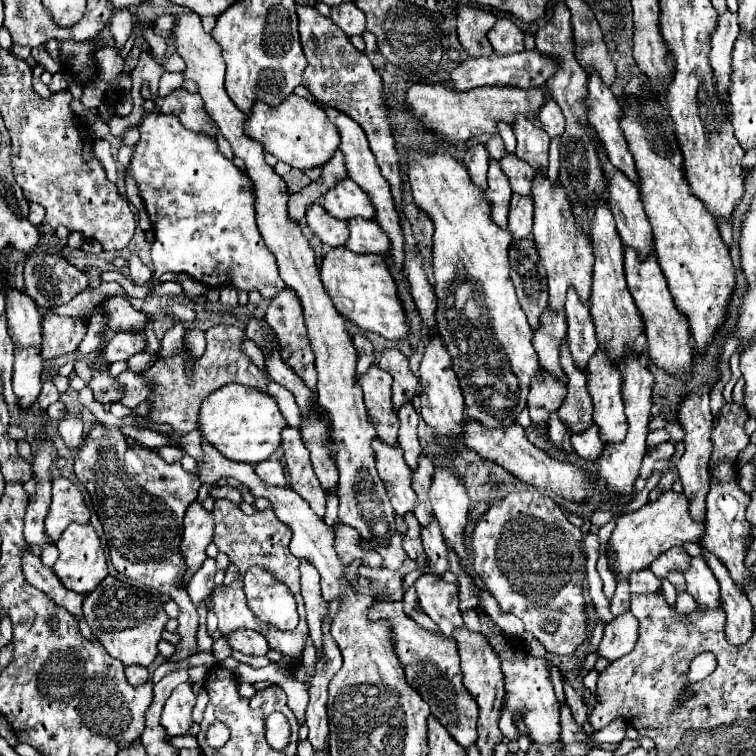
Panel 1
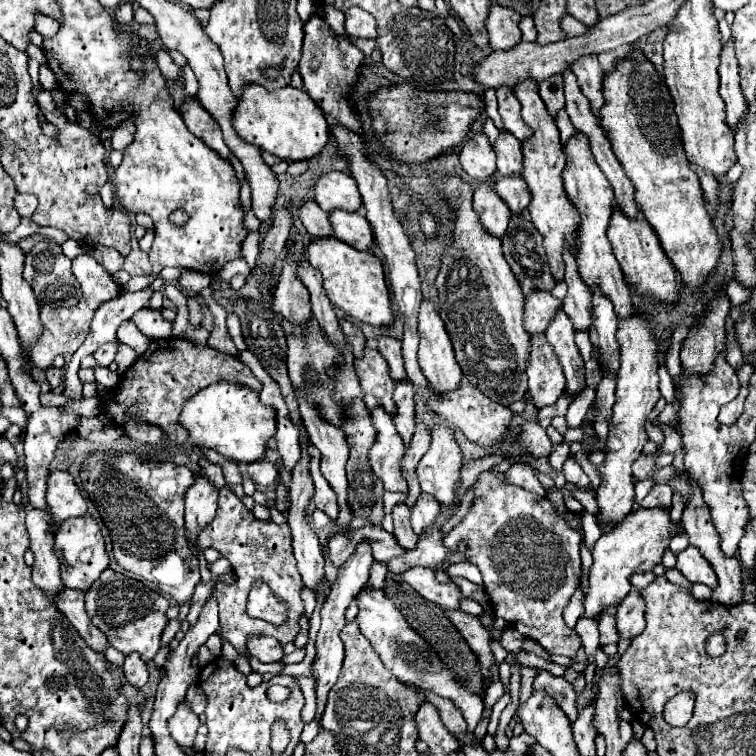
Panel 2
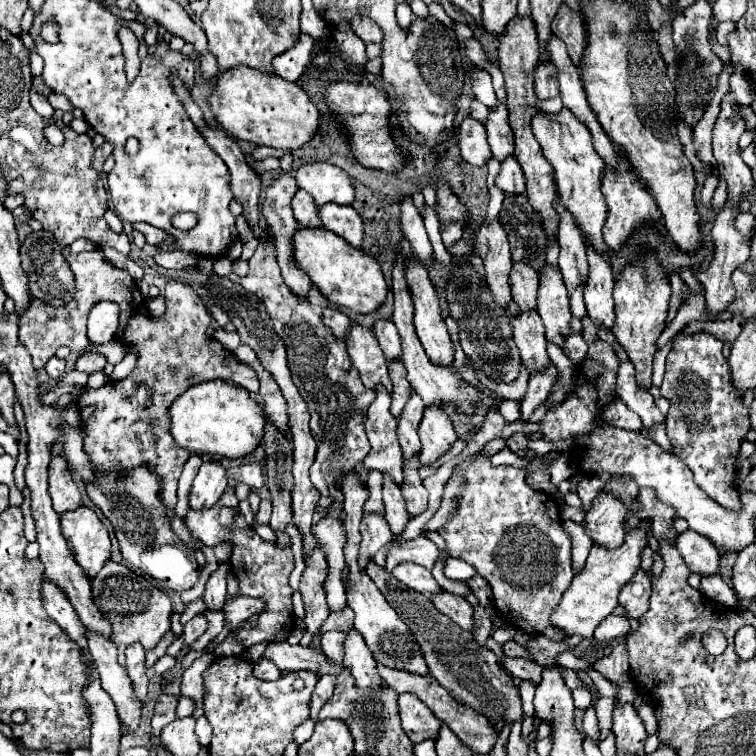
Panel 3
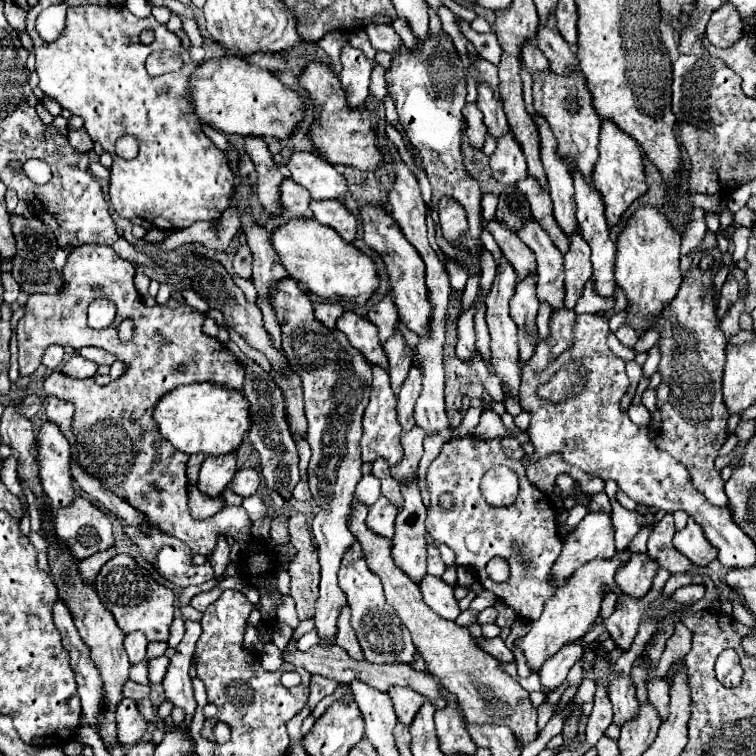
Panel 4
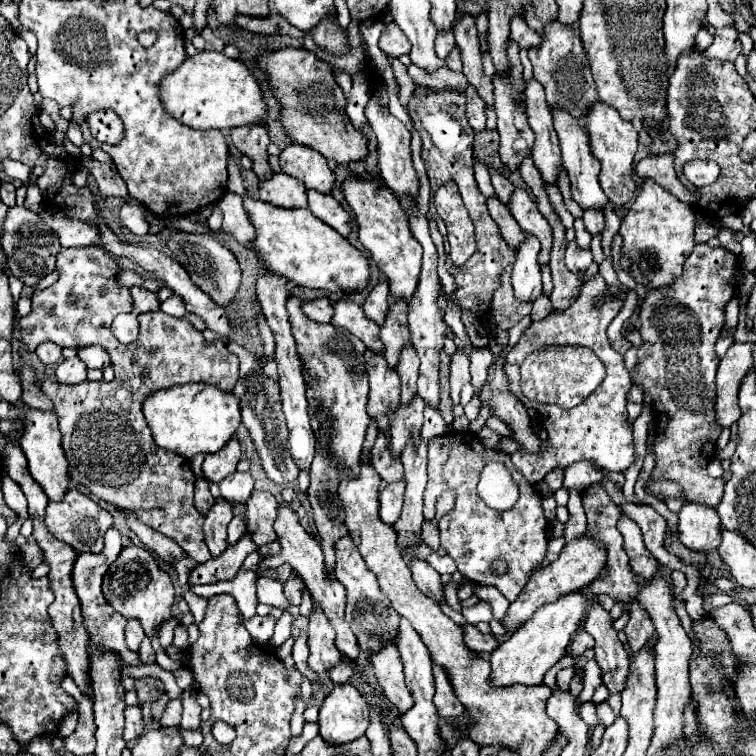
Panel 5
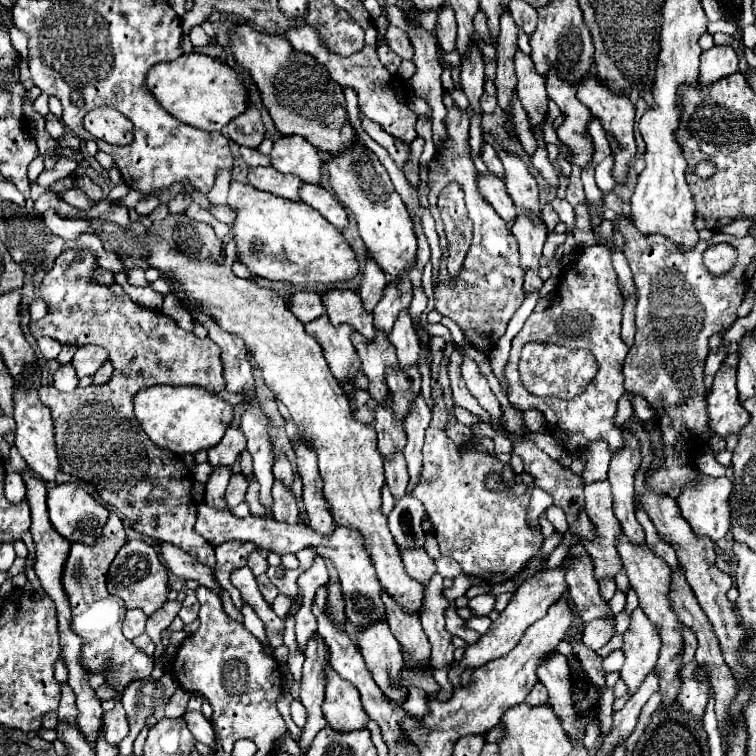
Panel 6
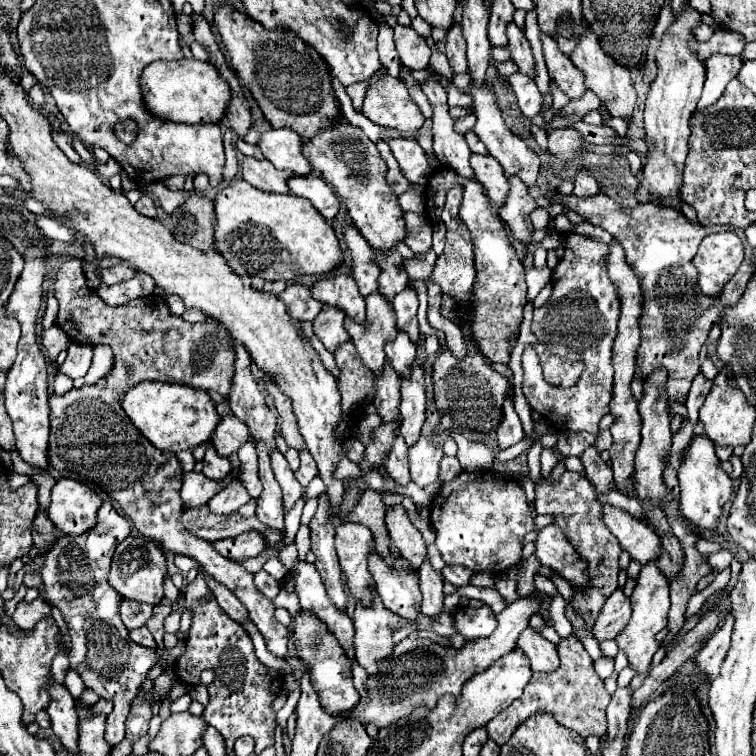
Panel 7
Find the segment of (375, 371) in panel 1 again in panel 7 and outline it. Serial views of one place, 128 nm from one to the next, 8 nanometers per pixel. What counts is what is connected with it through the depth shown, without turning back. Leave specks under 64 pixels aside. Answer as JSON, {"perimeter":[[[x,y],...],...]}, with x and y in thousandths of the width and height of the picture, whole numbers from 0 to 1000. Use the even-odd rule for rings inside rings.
{"perimeter":[[[447,362],[447,365],[439,365],[439,368],[426,368],[410,381],[410,386],[421,399],[452,407],[471,426],[484,423],[481,394],[476,392],[466,365]]]}

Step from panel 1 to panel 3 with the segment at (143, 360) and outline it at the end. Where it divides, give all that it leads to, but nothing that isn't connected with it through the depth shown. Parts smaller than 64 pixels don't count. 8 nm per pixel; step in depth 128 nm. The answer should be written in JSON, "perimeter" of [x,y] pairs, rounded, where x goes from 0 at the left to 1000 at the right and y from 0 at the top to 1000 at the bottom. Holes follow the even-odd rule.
{"perimeter":[[[148,450],[148,455],[132,455],[132,460],[119,460],[119,466],[132,466],[132,471],[138,471],[140,479],[156,481],[167,471],[167,458],[156,450]]]}

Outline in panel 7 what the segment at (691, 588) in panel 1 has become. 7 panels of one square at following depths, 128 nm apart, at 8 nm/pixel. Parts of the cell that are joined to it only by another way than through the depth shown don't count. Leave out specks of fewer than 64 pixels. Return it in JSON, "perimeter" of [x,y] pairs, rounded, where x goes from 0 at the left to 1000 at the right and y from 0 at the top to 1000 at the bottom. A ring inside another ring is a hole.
{"perimeter":[[[918,577],[913,582],[913,590],[907,593],[907,601],[897,619],[897,635],[899,635],[899,675],[910,688],[915,688],[921,696],[942,701],[955,680],[955,669],[968,656],[968,635],[955,622],[952,608],[947,603],[942,582],[934,577]]]}

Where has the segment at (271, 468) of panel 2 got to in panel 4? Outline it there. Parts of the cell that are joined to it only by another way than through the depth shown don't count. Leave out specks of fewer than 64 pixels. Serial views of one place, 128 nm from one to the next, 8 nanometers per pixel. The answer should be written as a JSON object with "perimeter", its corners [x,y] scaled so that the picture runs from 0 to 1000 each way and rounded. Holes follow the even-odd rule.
{"perimeter":[[[325,619],[325,622],[315,622],[307,632],[307,638],[302,640],[302,646],[315,653],[315,656],[333,656],[339,653],[339,646],[344,640],[344,630],[336,619]]]}

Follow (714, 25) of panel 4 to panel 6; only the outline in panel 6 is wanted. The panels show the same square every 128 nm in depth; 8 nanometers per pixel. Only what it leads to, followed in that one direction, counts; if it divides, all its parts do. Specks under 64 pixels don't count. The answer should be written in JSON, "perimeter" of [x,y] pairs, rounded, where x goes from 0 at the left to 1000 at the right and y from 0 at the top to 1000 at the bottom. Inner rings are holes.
{"perimeter":[[[944,61],[931,66],[926,82],[926,116],[937,116],[937,111],[976,95],[976,77],[968,61]]]}

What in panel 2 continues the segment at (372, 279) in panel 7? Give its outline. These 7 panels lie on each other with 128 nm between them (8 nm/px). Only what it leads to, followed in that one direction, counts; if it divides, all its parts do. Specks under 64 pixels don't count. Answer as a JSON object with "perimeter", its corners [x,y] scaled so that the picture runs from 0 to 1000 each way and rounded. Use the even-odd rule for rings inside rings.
{"perimeter":[[[503,444],[500,447],[500,466],[508,471],[513,479],[513,489],[519,503],[534,503],[534,479],[532,479],[532,466],[529,466],[529,450],[521,444]]]}

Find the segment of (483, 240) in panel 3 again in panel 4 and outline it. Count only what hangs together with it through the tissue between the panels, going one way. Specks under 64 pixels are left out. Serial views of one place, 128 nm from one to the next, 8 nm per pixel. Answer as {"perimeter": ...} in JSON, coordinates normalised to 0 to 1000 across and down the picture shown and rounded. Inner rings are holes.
{"perimeter":[[[664,344],[661,354],[659,354],[659,362],[656,362],[656,370],[651,376],[651,384],[643,394],[643,426],[646,426],[646,434],[648,434],[648,444],[651,444],[651,452],[648,452],[648,466],[651,466],[651,474],[648,474],[648,487],[653,489],[653,495],[661,500],[664,508],[672,511],[672,521],[669,529],[667,529],[667,537],[669,537],[669,545],[677,548],[677,550],[685,550],[690,545],[690,537],[685,532],[685,513],[688,513],[688,487],[685,487],[685,447],[683,447],[683,429],[680,423],[675,421],[675,407],[672,407],[672,399],[680,389],[680,378],[683,378],[683,357],[669,347]]]}

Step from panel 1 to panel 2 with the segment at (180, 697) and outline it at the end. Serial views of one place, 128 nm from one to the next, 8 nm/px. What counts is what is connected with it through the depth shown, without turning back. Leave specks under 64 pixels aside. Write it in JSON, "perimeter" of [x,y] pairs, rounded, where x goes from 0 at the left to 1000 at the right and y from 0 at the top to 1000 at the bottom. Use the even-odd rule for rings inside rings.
{"perimeter":[[[238,931],[233,944],[222,952],[222,966],[225,966],[228,976],[238,984],[241,992],[251,992],[254,989],[262,960],[265,960],[262,947],[246,931]]]}

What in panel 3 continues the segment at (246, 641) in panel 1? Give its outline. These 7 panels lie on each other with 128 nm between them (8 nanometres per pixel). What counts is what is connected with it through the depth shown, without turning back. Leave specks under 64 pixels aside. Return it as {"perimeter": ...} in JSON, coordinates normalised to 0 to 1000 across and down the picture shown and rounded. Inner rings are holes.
{"perimeter":[[[357,849],[352,862],[352,870],[357,870],[370,886],[407,886],[421,894],[426,892],[442,892],[447,894],[455,884],[447,878],[439,878],[434,868],[423,857],[399,854],[399,852],[381,852],[381,849]]]}

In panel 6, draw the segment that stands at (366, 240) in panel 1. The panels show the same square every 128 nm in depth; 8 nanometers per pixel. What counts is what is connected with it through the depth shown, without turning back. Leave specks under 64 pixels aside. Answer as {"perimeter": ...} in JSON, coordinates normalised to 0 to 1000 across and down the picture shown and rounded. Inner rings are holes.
{"perimeter":[[[399,243],[397,246],[397,262],[399,267],[410,270],[415,278],[421,278],[439,299],[452,304],[460,296],[455,272],[426,246],[421,243]]]}

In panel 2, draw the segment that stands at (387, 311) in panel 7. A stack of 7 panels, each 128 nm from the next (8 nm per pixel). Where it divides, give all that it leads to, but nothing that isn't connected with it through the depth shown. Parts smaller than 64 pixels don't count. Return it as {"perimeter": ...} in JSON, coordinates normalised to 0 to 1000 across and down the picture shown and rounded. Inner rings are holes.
{"perimeter":[[[505,540],[492,542],[492,561],[497,566],[497,585],[489,593],[489,616],[492,624],[508,638],[511,648],[519,651],[537,651],[537,635],[529,624],[529,606],[537,595],[534,585],[529,582],[519,550]]]}

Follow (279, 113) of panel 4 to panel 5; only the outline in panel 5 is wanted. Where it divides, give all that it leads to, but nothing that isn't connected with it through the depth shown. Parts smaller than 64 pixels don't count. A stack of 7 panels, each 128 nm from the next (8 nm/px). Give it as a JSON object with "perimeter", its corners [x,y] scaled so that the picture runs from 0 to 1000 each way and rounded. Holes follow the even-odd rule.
{"perimeter":[[[294,69],[249,74],[230,95],[212,106],[212,132],[228,156],[257,172],[302,172],[352,159],[347,119],[333,95],[317,79],[302,77]]]}

